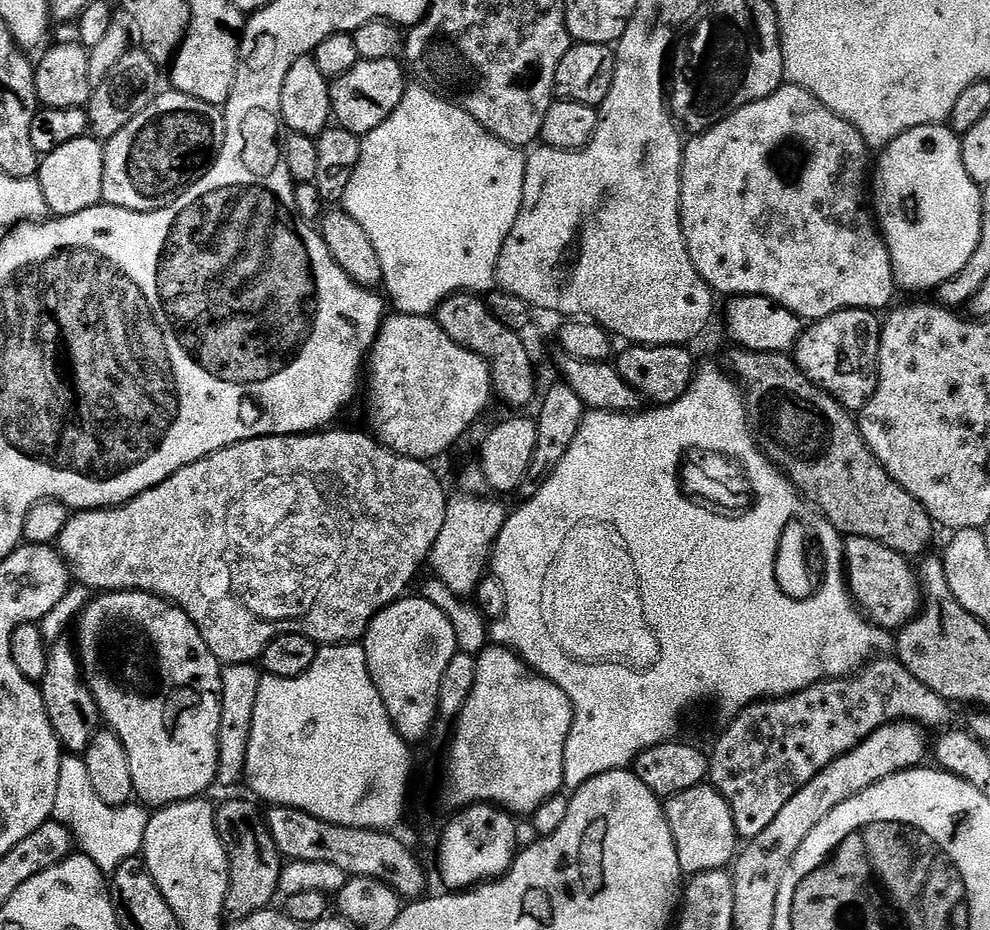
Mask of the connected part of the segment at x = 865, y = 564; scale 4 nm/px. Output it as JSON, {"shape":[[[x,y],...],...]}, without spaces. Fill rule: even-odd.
{"shape":[[[849,536],[844,540],[844,567],[848,590],[852,593],[855,607],[867,616],[872,624],[885,630],[899,630],[920,611],[922,593],[915,567],[909,557],[890,550],[882,542],[870,538]]]}

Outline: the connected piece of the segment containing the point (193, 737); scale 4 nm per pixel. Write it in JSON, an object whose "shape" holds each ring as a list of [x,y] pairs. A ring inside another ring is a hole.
{"shape":[[[105,592],[97,595],[88,604],[74,624],[76,640],[74,647],[78,653],[81,673],[100,707],[103,723],[111,731],[118,734],[122,746],[126,746],[126,758],[130,758],[130,778],[132,791],[145,805],[153,809],[164,807],[165,804],[177,804],[183,800],[195,800],[203,797],[208,787],[215,785],[216,771],[219,766],[219,718],[220,718],[220,661],[210,654],[206,642],[202,642],[202,634],[194,626],[194,622],[175,604],[169,604],[160,596],[153,596],[150,592]]]}

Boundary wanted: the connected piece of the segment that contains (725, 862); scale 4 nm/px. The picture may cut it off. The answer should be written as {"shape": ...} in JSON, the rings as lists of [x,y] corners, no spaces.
{"shape":[[[705,782],[667,801],[666,811],[670,822],[670,834],[674,834],[674,846],[678,850],[681,873],[719,872],[727,869],[738,855],[738,837],[734,826],[734,814],[711,783]]]}

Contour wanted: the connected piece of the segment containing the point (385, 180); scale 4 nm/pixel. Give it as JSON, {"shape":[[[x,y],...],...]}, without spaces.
{"shape":[[[409,87],[405,91],[402,102],[394,110],[394,114],[390,114],[390,118],[386,118],[386,122],[382,122],[378,130],[370,130],[367,136],[361,139],[358,166],[354,166],[354,174],[346,185],[342,211],[350,218],[354,218],[354,222],[358,222],[362,230],[366,230],[370,242],[374,242],[374,250],[378,250],[378,262],[382,262],[382,274],[384,275],[382,288],[391,307],[393,304],[396,307],[393,309],[405,316],[432,316],[436,307],[454,292],[487,294],[497,287],[498,254],[502,254],[502,246],[510,230],[514,230],[514,222],[522,206],[526,156],[521,149],[514,147],[513,144],[502,142],[494,134],[486,131],[477,120],[470,118],[470,114],[466,114],[466,110],[462,110],[457,104],[445,100],[443,96],[437,96],[430,88],[415,87]]]}

